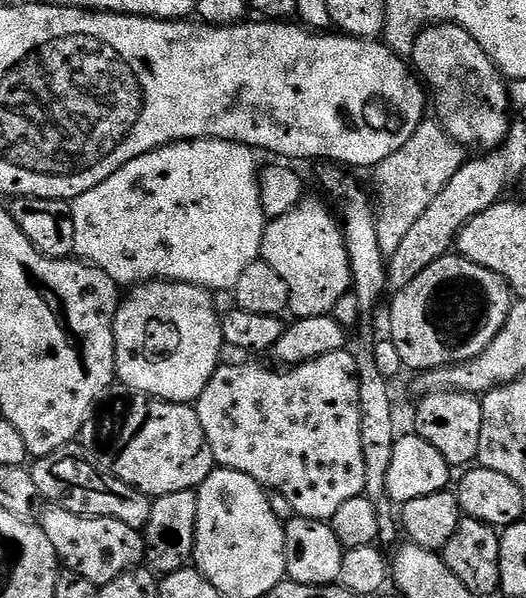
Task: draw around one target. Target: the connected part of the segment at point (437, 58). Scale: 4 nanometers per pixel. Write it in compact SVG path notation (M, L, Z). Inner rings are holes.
M437 22L434 26L426 27L414 40L410 62L415 73L422 79L431 101L432 98L436 101L436 114L440 117L439 125L444 133L454 139L459 146L465 148L481 146L481 151L484 152L504 145L510 125L507 86L509 83L505 75L501 74L490 60L490 56L486 56L482 44L478 44L478 40L474 40L474 36L466 32L466 28L455 26L453 22Z

